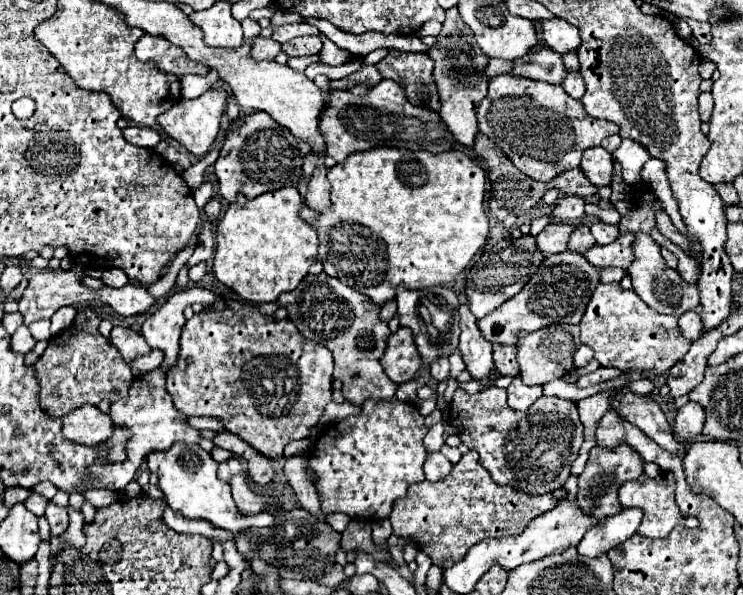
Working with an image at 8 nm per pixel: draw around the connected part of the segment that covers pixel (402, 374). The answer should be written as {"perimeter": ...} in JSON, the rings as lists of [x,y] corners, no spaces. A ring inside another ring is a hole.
{"perimeter":[[[400,327],[396,333],[390,335],[382,365],[392,381],[406,383],[414,379],[416,371],[422,367],[422,355],[418,353],[414,333],[408,327]]]}

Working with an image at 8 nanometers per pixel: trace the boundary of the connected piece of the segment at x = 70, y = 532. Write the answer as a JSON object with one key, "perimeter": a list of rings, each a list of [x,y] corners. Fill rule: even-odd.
{"perimeter":[[[68,507],[68,515],[70,515],[70,525],[60,537],[51,537],[50,543],[52,547],[52,557],[64,547],[80,547],[85,545],[86,538],[82,535],[82,525],[84,525],[84,517],[80,511],[76,511],[74,507]]]}

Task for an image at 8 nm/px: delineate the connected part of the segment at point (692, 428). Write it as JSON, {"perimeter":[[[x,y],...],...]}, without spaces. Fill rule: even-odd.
{"perimeter":[[[688,401],[682,409],[678,409],[674,433],[680,435],[682,439],[698,439],[702,435],[704,423],[706,423],[706,411],[698,403]]]}

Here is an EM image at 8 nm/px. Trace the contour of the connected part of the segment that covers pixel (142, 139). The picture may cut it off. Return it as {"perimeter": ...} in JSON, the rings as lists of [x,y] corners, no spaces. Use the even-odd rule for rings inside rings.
{"perimeter":[[[136,125],[122,129],[122,135],[124,135],[124,139],[126,139],[128,143],[134,143],[134,145],[138,145],[138,147],[148,147],[148,149],[150,149],[150,147],[156,147],[158,141],[160,141],[158,131],[146,129],[146,127],[136,127]]]}

